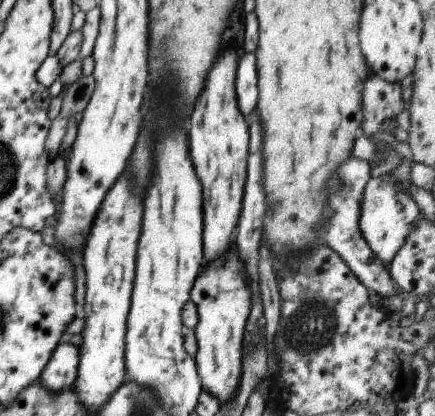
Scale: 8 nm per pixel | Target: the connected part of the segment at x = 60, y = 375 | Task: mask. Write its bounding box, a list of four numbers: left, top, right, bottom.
[41,342,80,392]

